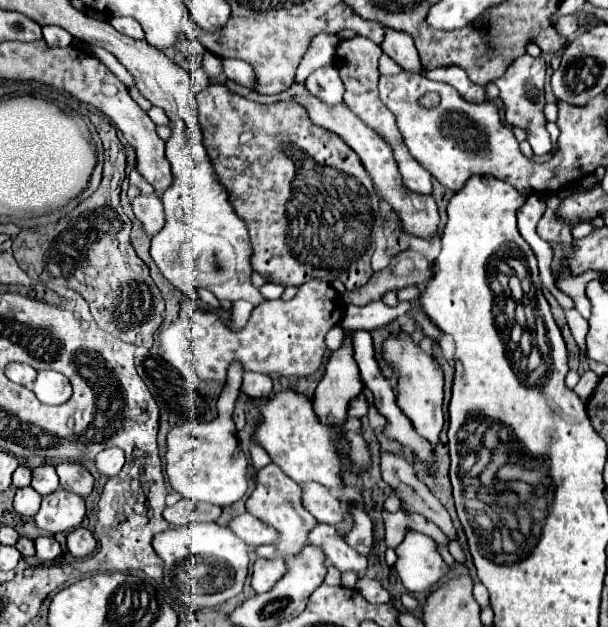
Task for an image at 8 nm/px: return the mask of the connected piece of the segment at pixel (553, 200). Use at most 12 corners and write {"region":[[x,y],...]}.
{"region":[[547,197],[537,225],[545,241],[571,243],[571,225],[555,219],[561,199]]}

